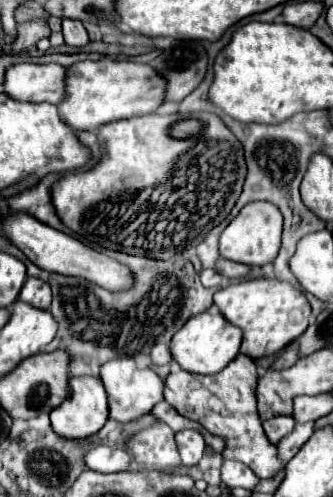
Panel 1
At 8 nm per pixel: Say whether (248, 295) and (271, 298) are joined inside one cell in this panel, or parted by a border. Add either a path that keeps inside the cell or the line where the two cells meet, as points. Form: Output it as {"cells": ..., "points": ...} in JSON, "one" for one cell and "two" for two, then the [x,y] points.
{"cells":"one","points":[[259,297]]}

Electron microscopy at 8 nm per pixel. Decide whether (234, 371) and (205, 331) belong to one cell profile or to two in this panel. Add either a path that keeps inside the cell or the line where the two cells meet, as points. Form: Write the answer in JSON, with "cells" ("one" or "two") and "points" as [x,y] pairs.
{"cells":"two","points":[[177,367],[187,372],[202,375],[217,374],[240,353]]}

